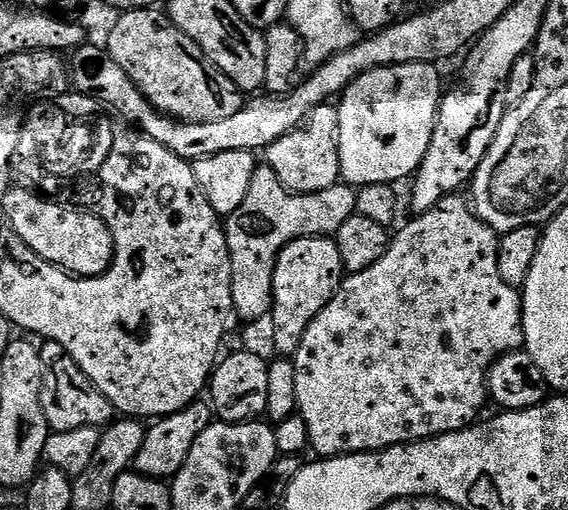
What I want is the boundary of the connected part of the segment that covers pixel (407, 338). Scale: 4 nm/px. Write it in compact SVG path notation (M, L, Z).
M462 194L446 196L432 210L410 219L414 220L408 221L406 225L403 223L393 233L390 248L384 254L384 258L376 262L376 266L368 266L368 270L351 272L343 279L332 302L328 302L328 306L324 306L324 310L314 319L312 326L308 326L304 342L300 344L300 350L292 358L296 370L297 415L304 418L308 426L310 448L318 451L319 457L333 458L353 456L360 452L381 452L388 448L429 440L435 436L446 436L450 432L469 428L483 415L482 407L488 404L486 378L490 367L498 357L505 356L507 352L517 352L523 347L522 298L519 289L508 286L508 282L504 282L504 278L500 276L499 233L489 228L478 217L471 201L469 199L466 201Z

